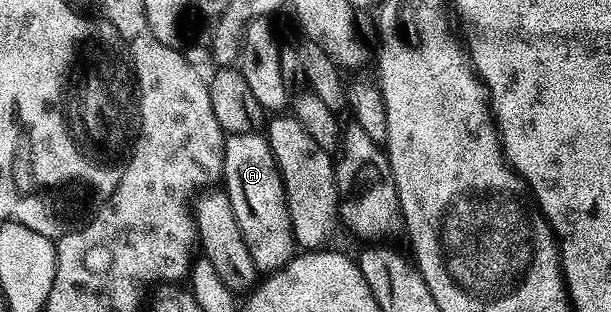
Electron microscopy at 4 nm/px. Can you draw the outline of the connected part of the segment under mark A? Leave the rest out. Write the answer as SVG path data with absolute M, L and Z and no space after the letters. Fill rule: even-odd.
M264 133L228 135L223 164L223 189L231 200L231 208L235 212L239 232L243 232L247 252L251 252L251 260L261 272L283 269L295 256L295 243L281 173L277 171L275 158Z

